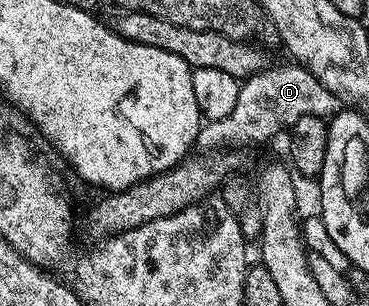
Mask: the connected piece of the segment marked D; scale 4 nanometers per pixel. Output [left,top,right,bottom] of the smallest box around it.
[195,63,345,153]

